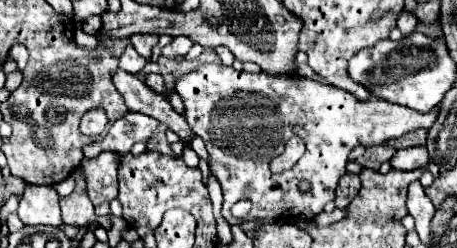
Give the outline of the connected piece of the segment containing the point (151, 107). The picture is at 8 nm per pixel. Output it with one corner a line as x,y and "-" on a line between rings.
116,69
112,73
112,83
120,89
120,93
122,93
126,105
130,107
130,111
144,113
144,115
150,115
150,117
166,123
168,129
172,129
184,143
190,145
190,141
194,139
194,133
188,129
186,119
180,113
176,113
172,109
172,105
162,95
154,93
136,75
124,73
122,69

